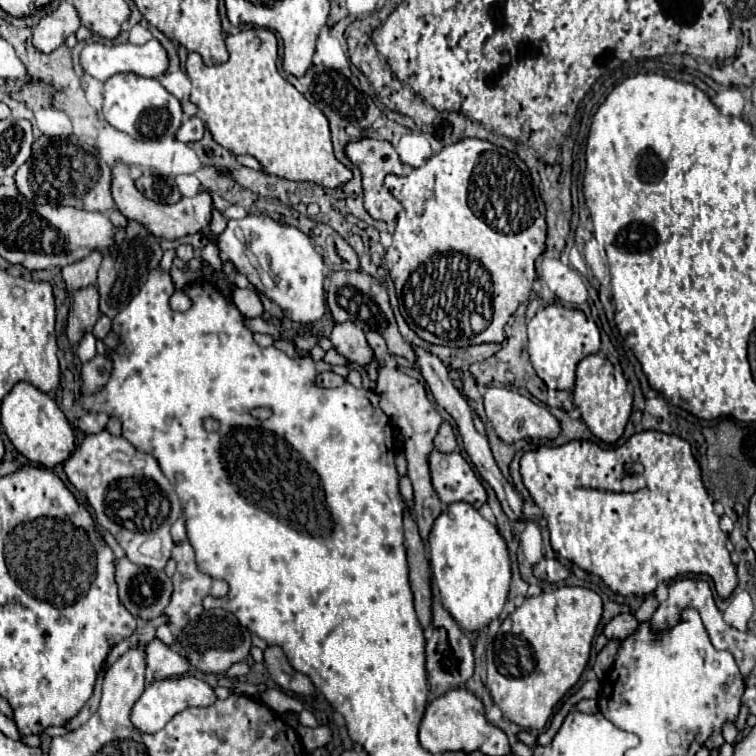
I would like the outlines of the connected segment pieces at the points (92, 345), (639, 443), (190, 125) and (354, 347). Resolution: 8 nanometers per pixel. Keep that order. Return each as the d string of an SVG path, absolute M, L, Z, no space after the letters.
M84 334L78 344L76 354L78 356L96 356L96 338L92 334Z
M648 430L634 434L634 438L618 448L602 448L594 442L580 440L572 440L558 448L542 446L522 456L520 474L532 500L542 508L548 522L552 550L560 558L578 564L582 570L600 576L612 592L622 596L646 596L652 594L660 582L690 572L708 574L716 584L718 596L724 600L738 586L736 568L726 550L728 536L720 530L720 518L714 514L714 504L700 478L700 466L686 440L674 434Z
M192 116L192 118L184 118L180 130L176 132L176 138L182 142L196 142L204 136L204 122L200 120L200 116Z
M346 320L342 324L334 324L334 328L330 332L330 340L338 354L342 354L346 360L358 362L360 366L368 364L374 358L364 332L350 320Z

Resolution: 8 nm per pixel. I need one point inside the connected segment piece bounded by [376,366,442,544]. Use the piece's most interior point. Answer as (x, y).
(404, 400)

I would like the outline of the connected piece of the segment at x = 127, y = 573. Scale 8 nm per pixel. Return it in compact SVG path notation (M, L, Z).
M128 558L116 562L116 584L122 604L140 620L160 616L172 596L172 580L164 572L142 570Z

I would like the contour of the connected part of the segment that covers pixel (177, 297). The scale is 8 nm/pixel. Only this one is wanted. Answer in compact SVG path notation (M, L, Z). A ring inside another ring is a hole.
M176 292L176 294L170 298L170 306L172 306L172 310L176 310L176 312L186 312L186 310L192 306L192 300L190 300L184 292Z

